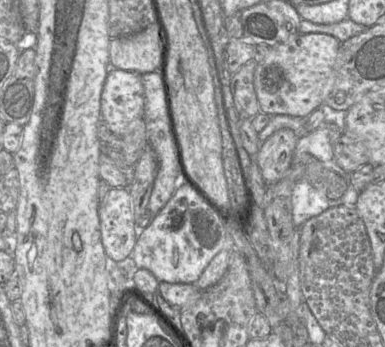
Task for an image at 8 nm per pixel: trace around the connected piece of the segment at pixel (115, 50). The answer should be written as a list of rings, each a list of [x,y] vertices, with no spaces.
[[[155,23],[141,32],[110,41],[111,68],[144,74],[160,70],[164,45],[160,25]]]

